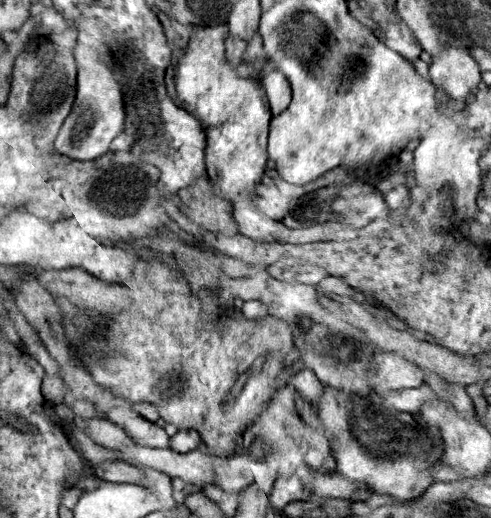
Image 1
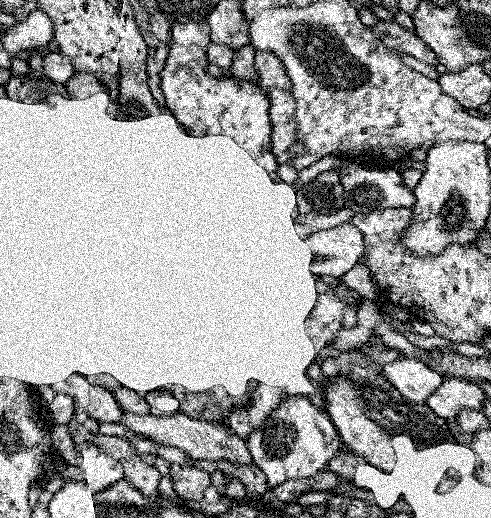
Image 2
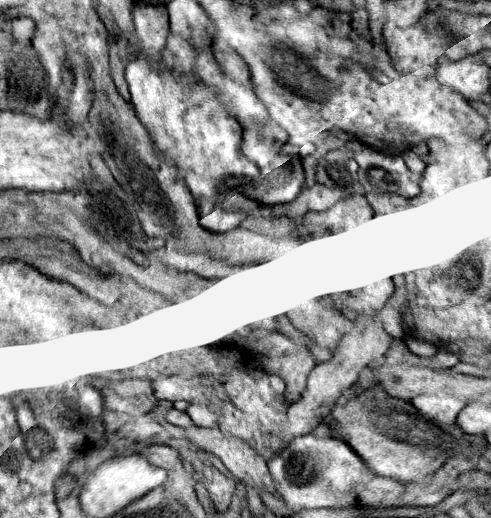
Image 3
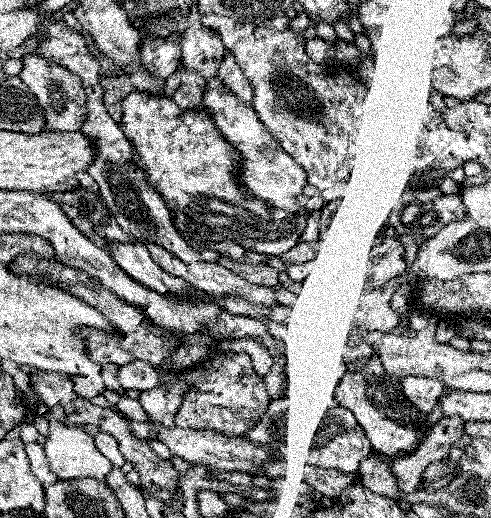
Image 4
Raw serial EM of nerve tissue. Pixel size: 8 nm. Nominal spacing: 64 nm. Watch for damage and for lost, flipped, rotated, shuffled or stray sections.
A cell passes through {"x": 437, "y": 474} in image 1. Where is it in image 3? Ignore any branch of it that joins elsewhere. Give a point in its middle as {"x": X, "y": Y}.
{"x": 476, "y": 480}

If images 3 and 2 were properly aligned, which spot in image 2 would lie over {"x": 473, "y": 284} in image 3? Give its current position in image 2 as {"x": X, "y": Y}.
{"x": 454, "y": 238}

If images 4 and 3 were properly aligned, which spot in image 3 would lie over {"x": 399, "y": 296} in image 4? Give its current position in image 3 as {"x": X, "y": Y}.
{"x": 393, "y": 318}

